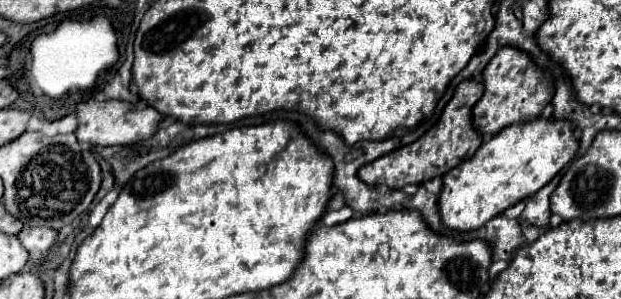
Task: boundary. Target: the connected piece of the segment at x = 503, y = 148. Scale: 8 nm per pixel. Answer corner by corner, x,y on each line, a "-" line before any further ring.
553,117
501,129
489,137
471,159
443,175
443,189
437,199
441,225
461,233
483,227
489,219
545,187
575,157
577,147
573,127

